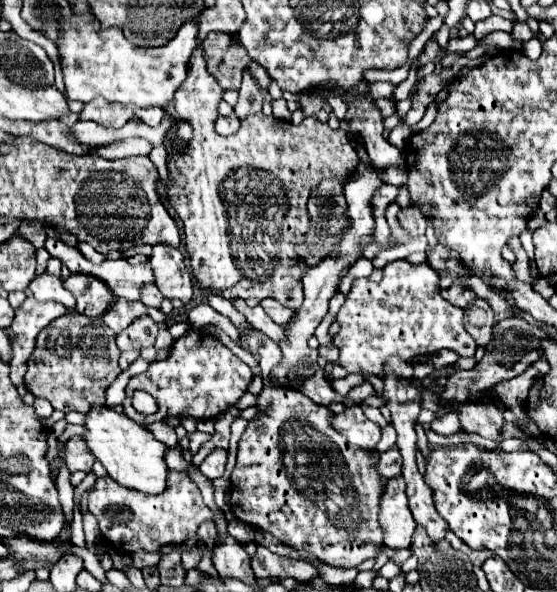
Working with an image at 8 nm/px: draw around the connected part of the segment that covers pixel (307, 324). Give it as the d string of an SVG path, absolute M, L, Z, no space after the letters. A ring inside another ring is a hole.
M359 161L357 169L351 173L349 181L345 181L343 185L343 197L347 201L347 211L345 211L345 227L341 229L341 243L337 243L337 249L323 257L323 261L319 261L317 265L313 265L301 279L303 283L303 291L305 291L305 299L303 305L297 309L297 319L289 321L287 327L287 343L279 343L279 347L283 349L283 359L281 363L273 369L273 381L277 381L279 385L289 385L289 387L297 387L301 393L305 393L309 399L321 403L321 405L331 405L331 403L343 403L345 397L339 395L337 391L331 389L331 385L325 381L325 373L317 363L317 349L311 349L307 345L309 337L313 337L315 327L321 323L321 319L327 315L327 303L329 299L339 291L339 283L343 279L343 275L363 257L363 247L361 247L361 239L365 235L371 235L375 229L375 219L373 219L373 195L377 193L377 189L381 187L381 179L377 177L377 173L373 171L371 165Z

